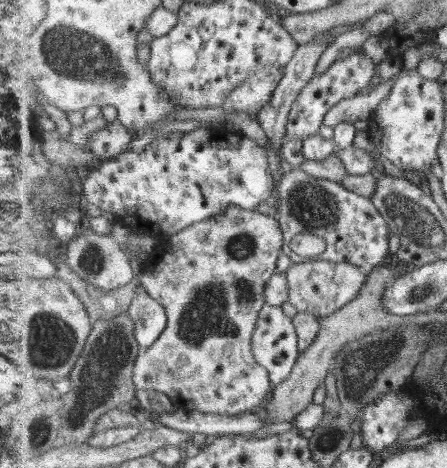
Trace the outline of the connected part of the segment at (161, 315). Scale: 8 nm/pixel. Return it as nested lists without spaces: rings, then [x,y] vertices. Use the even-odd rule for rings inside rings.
[[[141,284],[128,309],[129,317],[135,321],[134,331],[141,350],[150,348],[165,332],[168,315],[165,306],[153,299]]]

